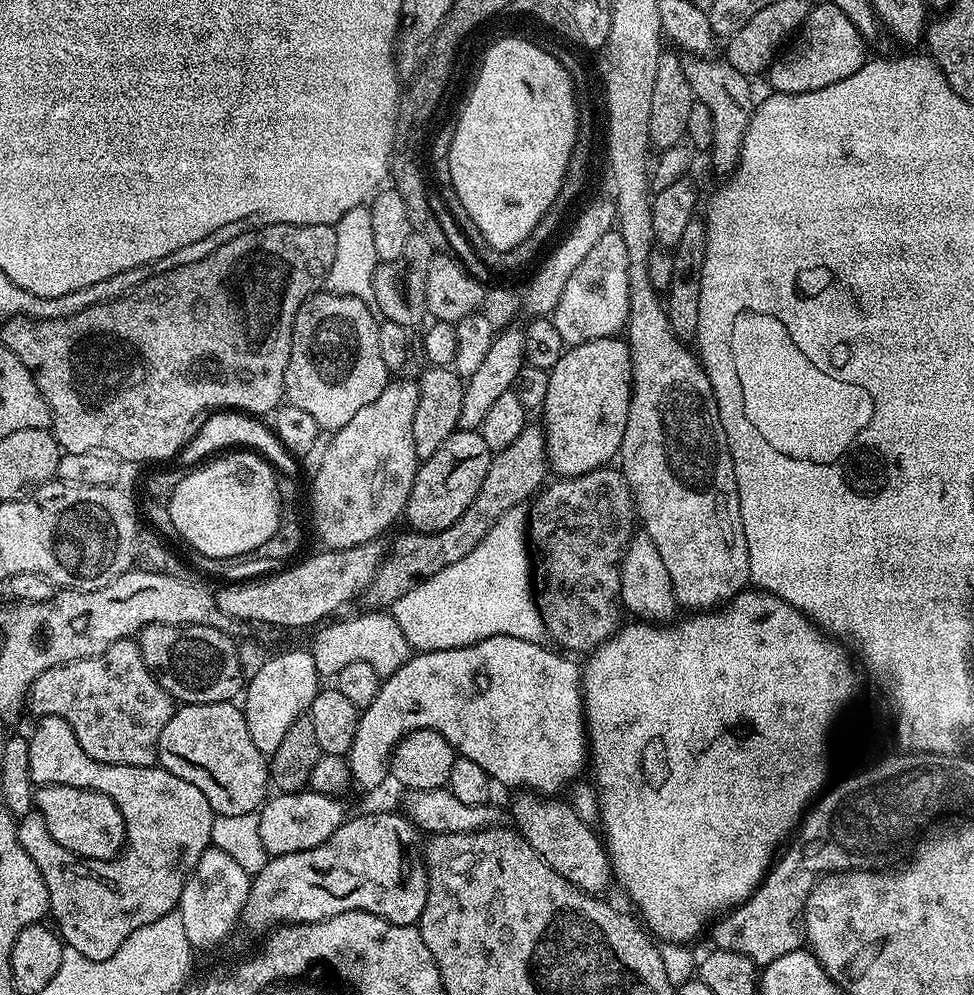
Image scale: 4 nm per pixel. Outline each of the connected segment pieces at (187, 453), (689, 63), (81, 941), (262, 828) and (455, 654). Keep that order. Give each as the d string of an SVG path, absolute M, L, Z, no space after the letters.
M218 410L207 415L201 421L200 428L194 438L181 450L178 457L179 465L184 468L190 468L207 461L210 457L222 451L241 448L253 450L257 455L263 456L275 471L295 475L298 468L297 464L299 464L297 457L285 450L281 440L265 421L262 423L259 420L261 419L255 415L235 410Z
M688 58L683 61L684 73L692 87L693 97L699 103L710 110L714 118L714 142L710 149L712 156L712 168L716 172L731 173L740 159L740 147L744 141L744 135L748 129L748 123L752 121L754 111L754 99L752 100L752 88L749 77L744 76L738 70L734 70L723 59L713 58Z
M42 716L35 723L32 737L26 740L33 785L57 784L94 790L98 794L106 794L106 798L110 798L118 810L122 810L126 843L114 860L84 860L75 856L66 850L66 846L58 846L58 842L54 842L54 834L50 834L50 830L42 826L32 828L31 819L21 819L16 825L22 850L34 858L34 866L38 866L46 882L48 912L56 919L54 924L60 939L67 947L78 950L82 958L105 960L116 953L118 946L122 946L122 942L126 942L134 930L150 926L150 922L158 922L158 918L177 911L180 895L194 866L198 866L202 854L212 843L214 813L210 802L206 802L206 794L202 794L198 786L190 786L190 782L170 774L164 768L118 766L90 758L90 754L82 750L74 730L61 716Z
M311 790L274 796L258 812L259 833L262 834L262 844L269 857L294 854L310 850L314 846L322 846L322 842L326 842L326 838L330 838L330 834L334 834L334 830L338 830L338 826L342 826L346 819L344 804L336 796L327 796Z
M491 636L477 644L471 644L465 648L455 648L454 650L438 650L437 652L421 652L413 655L403 666L389 676L383 677L378 698L370 702L368 708L360 712L358 730L354 734L352 749L346 757L348 761L348 771L351 779L356 780L364 788L376 788L390 776L390 765L392 762L392 751L400 745L400 739L414 730L434 730L442 734L452 743L452 747L457 753L482 766L486 774L492 777L497 785L505 784L508 788L520 788L531 790L536 794L556 794L563 780L572 780L580 771L586 768L586 721L584 718L584 698L582 695L582 668L579 663L575 664L575 659L553 650L551 647L543 648L545 645L533 640L522 640L520 638L510 638L509 636Z

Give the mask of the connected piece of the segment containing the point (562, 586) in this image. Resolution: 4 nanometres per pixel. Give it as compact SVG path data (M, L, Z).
M605 466L581 476L553 479L536 493L531 504L527 533L534 545L535 555L536 552L540 555L540 561L537 564L535 561L534 564L534 595L536 609L539 610L544 623L544 631L550 640L552 636L553 645L561 644L556 646L565 653L591 654L606 643L622 624L622 605L619 601L620 563L626 546L634 535L632 523L635 525L638 520L636 502L632 499L632 487L619 470Z

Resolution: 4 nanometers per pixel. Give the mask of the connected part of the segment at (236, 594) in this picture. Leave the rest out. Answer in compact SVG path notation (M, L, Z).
M373 542L363 544L357 548L333 548L323 550L317 556L308 556L301 564L293 568L284 566L280 572L262 575L259 578L249 579L247 582L228 582L215 589L218 606L224 611L225 617L236 620L257 620L260 624L273 624L276 628L308 628L319 625L329 618L335 617L335 612L343 604L351 602L355 596L363 597L372 584L374 574L378 570L380 561L386 555L383 543Z

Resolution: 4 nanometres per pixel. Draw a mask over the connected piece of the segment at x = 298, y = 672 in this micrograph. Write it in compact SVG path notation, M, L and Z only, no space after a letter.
M303 647L302 649L292 648L289 652L278 653L277 656L276 653L269 655L266 666L262 666L262 670L258 670L258 674L254 674L254 678L247 681L246 691L242 696L246 730L250 730L250 739L254 741L254 746L258 746L258 750L265 754L278 750L278 746L282 746L282 738L286 738L286 732L290 730L290 726L294 726L296 719L305 715L312 707L314 698L319 694L321 687L321 674L308 650Z

